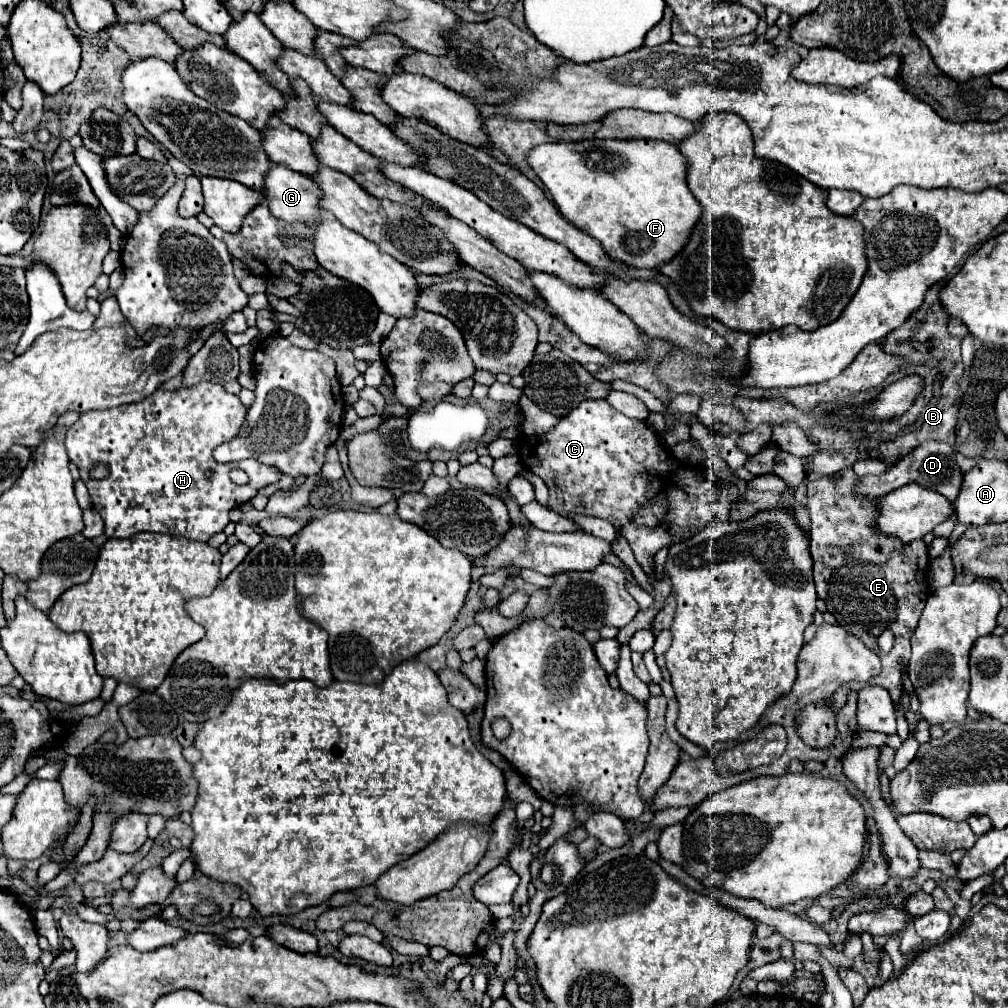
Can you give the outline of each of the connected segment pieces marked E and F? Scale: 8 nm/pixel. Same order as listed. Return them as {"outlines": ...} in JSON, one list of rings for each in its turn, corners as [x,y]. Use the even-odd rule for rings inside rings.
{"outlines":[[[[848,468],[806,484],[806,508],[812,516],[810,556],[814,562],[814,584],[818,598],[826,602],[836,622],[864,640],[864,644],[880,656],[882,672],[876,686],[886,688],[892,702],[898,704],[904,694],[902,666],[904,670],[908,668],[910,636],[930,592],[928,548],[924,540],[904,546],[892,542],[892,538],[876,538],[868,526],[868,518],[872,518],[872,510],[876,510],[876,500],[856,498],[854,482],[858,482],[858,476]],[[884,630],[894,634],[894,650],[888,654],[882,654],[876,644],[876,638]]],[[[598,138],[582,142],[550,142],[540,148],[532,148],[528,162],[552,194],[562,216],[586,234],[594,236],[612,258],[620,262],[624,260],[634,268],[658,268],[670,262],[682,252],[682,246],[688,242],[696,222],[704,214],[704,206],[700,206],[692,196],[686,182],[688,160],[670,142]]]]}

